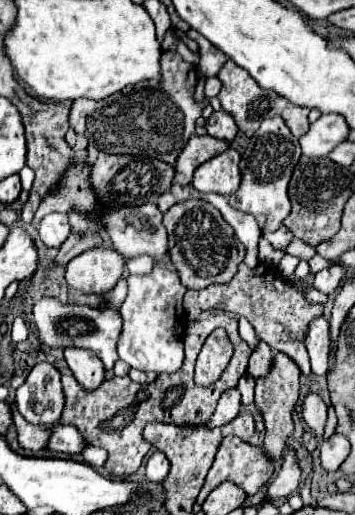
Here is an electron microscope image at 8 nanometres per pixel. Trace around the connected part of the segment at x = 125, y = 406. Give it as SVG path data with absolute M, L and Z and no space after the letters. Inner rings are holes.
M226 313L206 315L196 321L186 323L186 335L184 335L184 347L186 347L186 359L184 365L176 373L160 373L154 383L132 383L128 377L112 377L104 381L96 391L86 391L76 383L72 375L64 375L64 411L62 419L66 425L72 425L80 431L80 435L94 447L102 447L108 453L108 459L104 463L104 469L110 477L128 477L138 471L144 455L150 451L150 445L142 439L142 429L152 421L162 423L174 423L174 425L204 425L214 415L216 403L220 395L238 385L238 379L246 373L250 347L246 341L238 335L238 321ZM216 327L224 327L232 345L234 355L224 369L222 377L210 385L210 387L198 387L194 385L194 361L200 353L200 347L210 331Z

